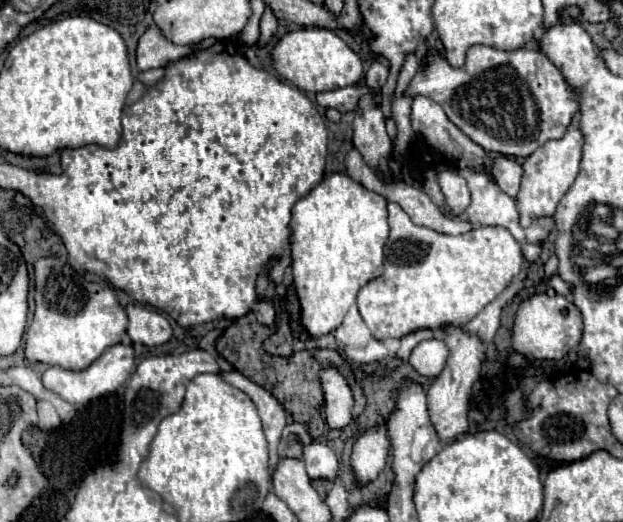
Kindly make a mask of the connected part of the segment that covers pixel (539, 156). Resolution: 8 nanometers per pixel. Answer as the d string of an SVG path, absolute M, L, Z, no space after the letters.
M568 128L564 138L550 140L544 146L540 146L536 152L532 152L522 162L522 184L516 194L516 208L520 212L520 226L530 226L536 218L552 216L556 210L556 204L560 198L568 192L572 182L578 176L582 160L582 134L578 128Z

